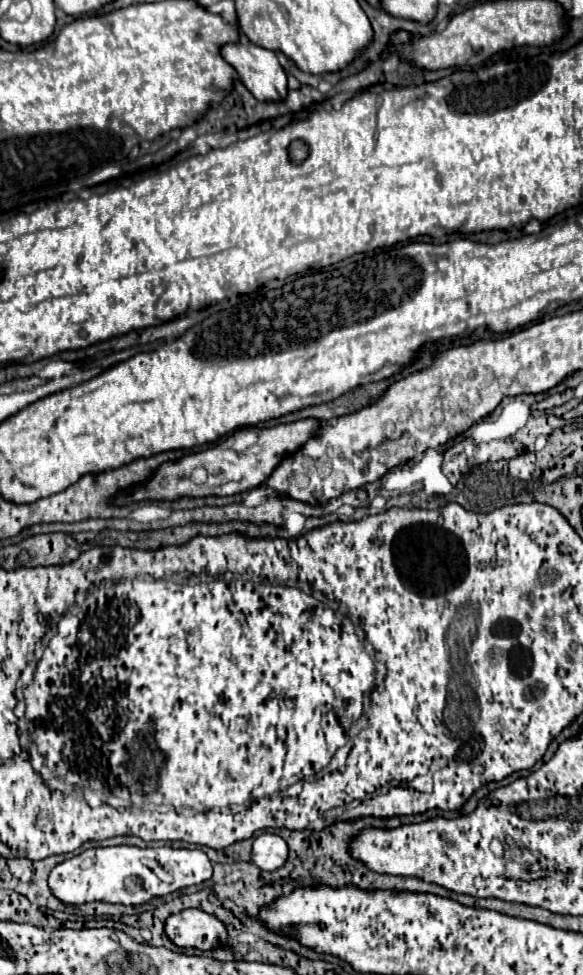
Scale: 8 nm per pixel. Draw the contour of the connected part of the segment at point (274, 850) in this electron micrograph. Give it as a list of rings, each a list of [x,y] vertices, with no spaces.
[[[260,834],[254,840],[252,848],[252,862],[266,872],[272,872],[276,868],[282,868],[288,860],[288,846],[278,834]]]

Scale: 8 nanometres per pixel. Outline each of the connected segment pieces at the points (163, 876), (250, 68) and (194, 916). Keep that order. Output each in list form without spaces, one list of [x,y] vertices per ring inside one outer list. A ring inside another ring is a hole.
[[[112,846],[112,848],[90,848],[78,856],[58,864],[48,878],[48,886],[55,897],[64,904],[86,904],[86,902],[108,902],[124,906],[142,906],[156,896],[168,896],[184,886],[194,886],[210,880],[212,864],[208,856],[194,850],[172,850],[160,848],[136,848],[136,846]]]
[[[238,40],[220,46],[220,54],[256,100],[282,100],[286,96],[286,70],[272,50],[260,48],[250,40]]]
[[[184,910],[166,920],[168,938],[180,948],[198,950],[228,950],[228,930],[216,916],[200,910]]]

